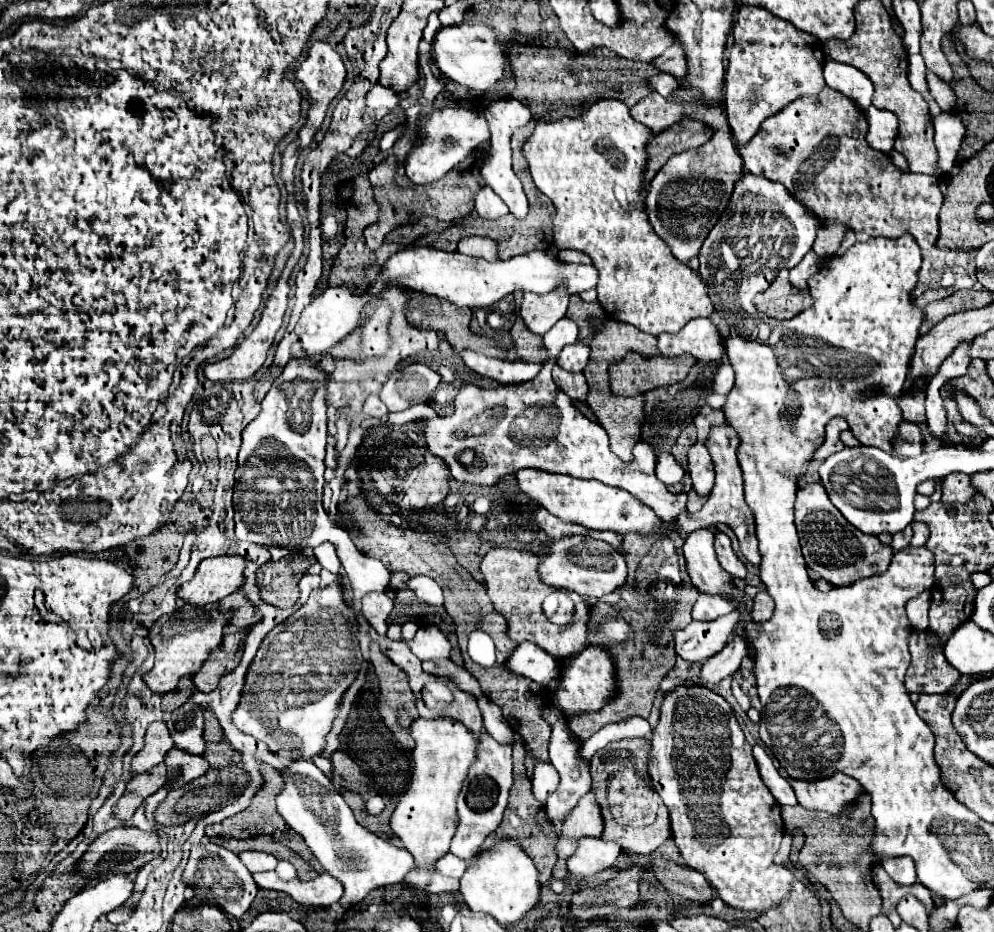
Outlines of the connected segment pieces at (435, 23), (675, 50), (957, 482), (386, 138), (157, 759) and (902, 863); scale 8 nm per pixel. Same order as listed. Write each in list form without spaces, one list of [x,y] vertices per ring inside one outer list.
[[[432,12],[430,14],[430,20],[428,20],[428,26],[426,26],[426,30],[424,30],[424,40],[426,42],[432,42],[434,38],[434,34],[438,32],[442,28],[442,24],[440,24],[440,20],[438,20],[438,12]]]
[[[674,42],[670,46],[670,60],[666,58],[656,58],[652,62],[660,72],[670,72],[674,74],[676,78],[684,78],[684,74],[688,74],[688,64],[686,64],[686,58],[684,58],[684,48]]]
[[[948,474],[942,482],[942,502],[950,504],[950,502],[970,502],[974,500],[976,488],[970,484],[970,476],[968,474]]]
[[[396,128],[396,130],[386,132],[386,134],[382,136],[382,140],[380,140],[380,150],[390,150],[400,136],[402,136],[402,128]]]
[[[164,720],[160,722],[152,722],[148,732],[146,732],[146,746],[140,754],[134,756],[132,760],[132,770],[136,774],[150,770],[152,766],[160,764],[164,760],[164,754],[168,754],[168,750],[174,746],[172,736],[168,734],[168,726]]]
[[[890,858],[882,862],[882,868],[888,876],[894,878],[898,886],[912,886],[916,882],[916,870],[912,858]]]

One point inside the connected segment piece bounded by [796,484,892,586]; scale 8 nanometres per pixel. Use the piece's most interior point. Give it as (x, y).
(835, 549)

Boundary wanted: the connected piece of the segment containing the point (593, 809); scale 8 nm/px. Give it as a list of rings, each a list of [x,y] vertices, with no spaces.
[[[588,792],[576,808],[566,816],[562,828],[560,828],[560,840],[558,846],[558,858],[570,858],[576,850],[576,840],[582,836],[602,836],[604,832],[604,818],[600,812],[600,804],[596,802],[594,794]]]

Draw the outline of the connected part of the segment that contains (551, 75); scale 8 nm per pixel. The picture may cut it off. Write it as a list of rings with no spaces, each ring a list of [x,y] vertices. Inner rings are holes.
[[[512,46],[512,70],[516,78],[516,94],[514,98],[524,102],[534,118],[556,120],[562,116],[578,116],[566,114],[568,108],[582,112],[596,104],[596,100],[620,100],[628,108],[646,98],[652,88],[648,88],[648,80],[658,74],[652,64],[632,62],[614,58],[615,54],[605,48],[597,48],[589,52],[594,56],[572,56],[562,52],[560,48],[538,48],[538,46]],[[522,50],[522,52],[520,52]],[[612,59],[614,60],[608,60]],[[568,66],[568,68],[566,68]]]

